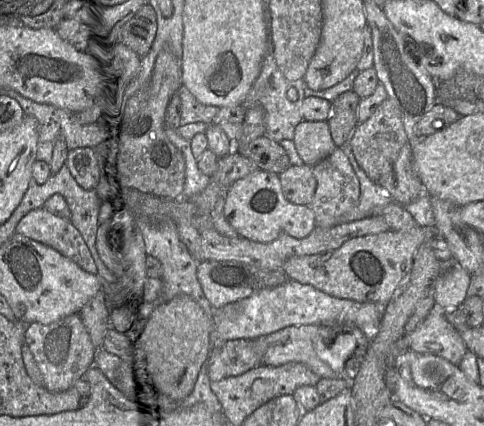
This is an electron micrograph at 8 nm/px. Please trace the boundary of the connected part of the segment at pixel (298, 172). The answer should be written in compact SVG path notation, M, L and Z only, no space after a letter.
M290 165L279 174L284 197L293 204L310 206L316 189L312 166Z

